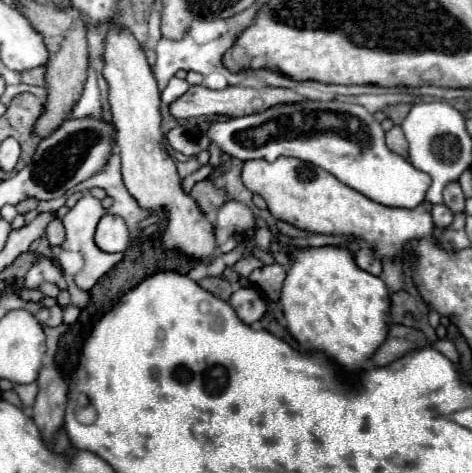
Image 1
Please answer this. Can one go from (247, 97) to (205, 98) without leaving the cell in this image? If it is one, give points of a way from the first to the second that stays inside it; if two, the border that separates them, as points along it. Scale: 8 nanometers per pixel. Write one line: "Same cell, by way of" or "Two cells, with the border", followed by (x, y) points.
Same cell, by way of (227, 95)

